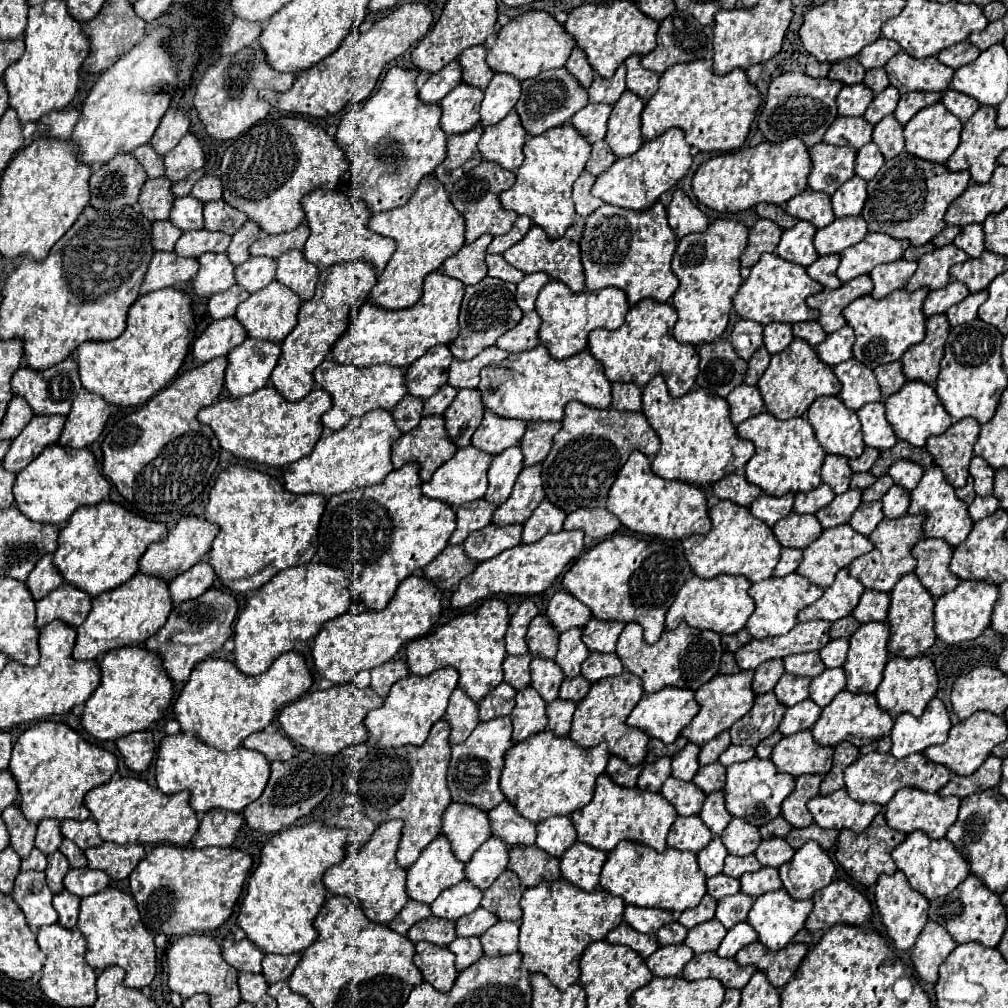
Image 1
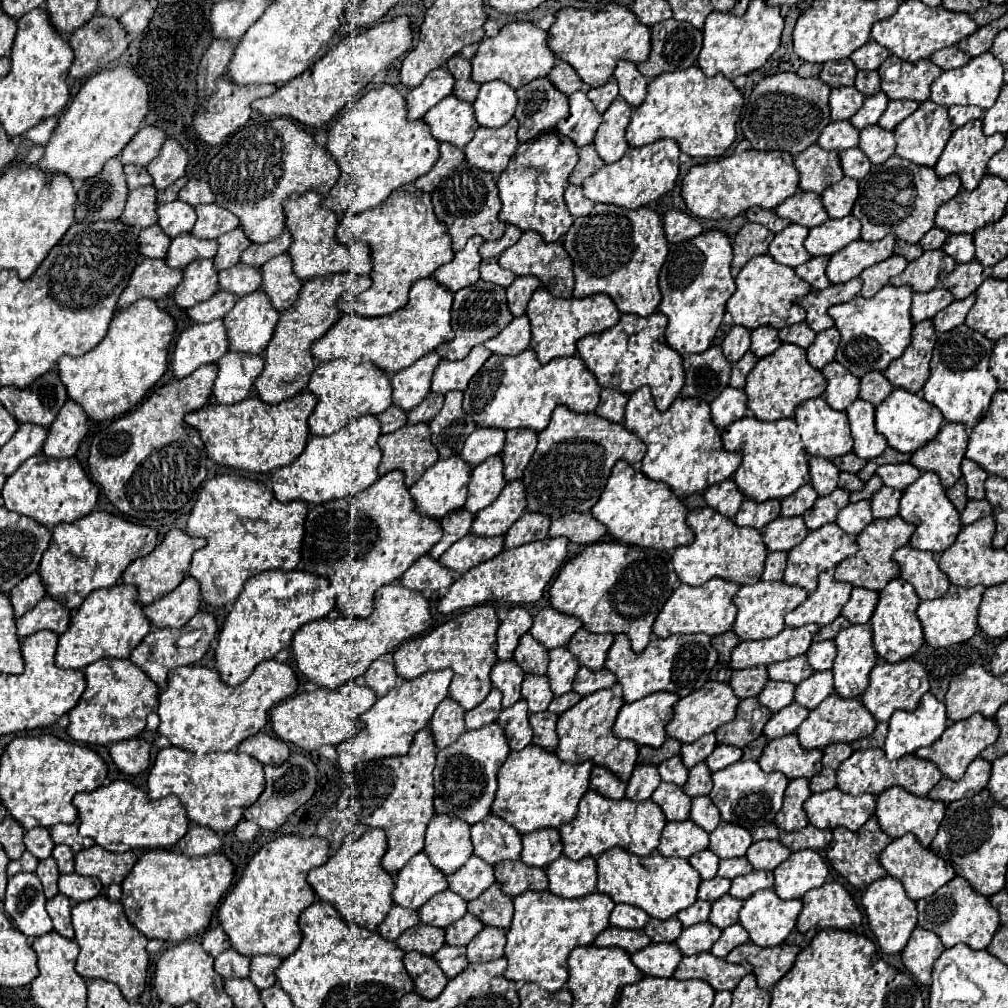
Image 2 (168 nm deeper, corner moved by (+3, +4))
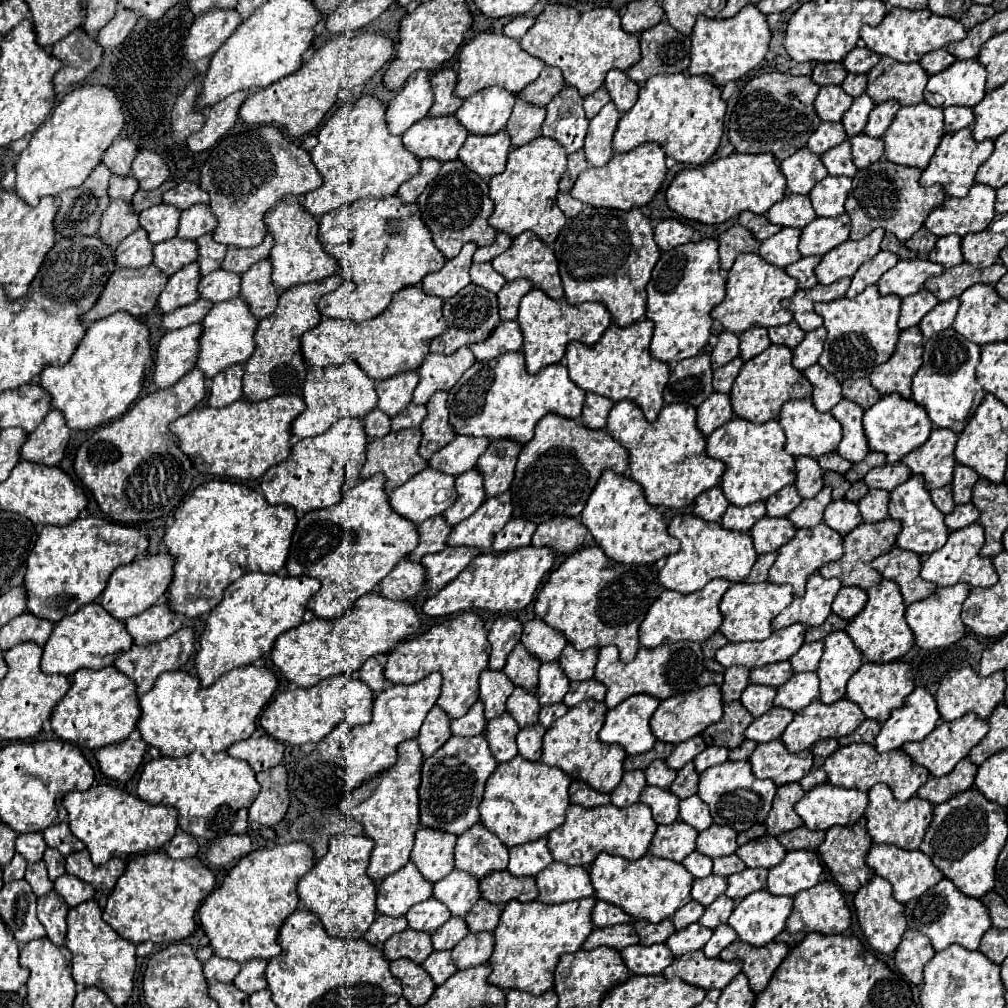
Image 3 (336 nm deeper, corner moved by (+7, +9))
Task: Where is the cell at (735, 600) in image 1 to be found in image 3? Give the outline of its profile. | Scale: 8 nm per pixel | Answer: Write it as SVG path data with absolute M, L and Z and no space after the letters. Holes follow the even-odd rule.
M713 580L705 588L691 592L691 594L679 594L673 590L663 590L663 594L653 602L645 620L641 622L641 628L639 628L641 646L653 648L653 646L663 644L665 640L667 642L677 642L677 640L703 642L709 636L713 636L723 622L719 602L721 602L723 594L727 592L727 588L729 588L727 580Z

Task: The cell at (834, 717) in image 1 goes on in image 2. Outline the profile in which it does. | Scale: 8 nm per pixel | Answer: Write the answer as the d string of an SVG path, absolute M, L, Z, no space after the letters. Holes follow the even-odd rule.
M833 693L807 715L807 719L801 723L801 727L797 727L797 737L799 737L799 745L803 749L823 749L831 743L839 743L839 741L851 743L855 739L869 737L875 731L875 725L877 725L877 721L859 703L859 699L841 699L839 695Z

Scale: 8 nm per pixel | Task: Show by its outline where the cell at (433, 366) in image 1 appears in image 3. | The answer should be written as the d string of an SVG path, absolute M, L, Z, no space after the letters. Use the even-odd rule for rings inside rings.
M407 370L407 372L395 374L395 378L379 380L377 382L377 394L379 394L377 408L381 408L389 416L397 416L413 400L413 390L417 384L419 384L417 370Z

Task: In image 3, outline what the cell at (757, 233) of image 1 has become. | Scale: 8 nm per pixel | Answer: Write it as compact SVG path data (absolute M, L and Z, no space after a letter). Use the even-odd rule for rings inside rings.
M731 226L729 230L725 230L719 238L719 256L721 256L721 268L729 270L737 258L737 254L743 252L755 252L759 248L759 240L751 234L751 230L747 230L745 226Z

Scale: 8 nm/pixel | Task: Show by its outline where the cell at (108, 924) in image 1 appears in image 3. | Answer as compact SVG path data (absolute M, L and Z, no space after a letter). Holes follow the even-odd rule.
M95 900L83 902L69 910L67 914L67 938L65 946L73 954L71 970L73 980L83 986L97 986L103 990L115 1006L123 1006L133 992L133 976L137 968L135 944L121 938L109 924L101 918L103 910Z

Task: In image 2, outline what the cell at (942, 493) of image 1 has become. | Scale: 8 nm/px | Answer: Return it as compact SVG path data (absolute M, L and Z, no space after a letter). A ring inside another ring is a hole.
M921 473L921 477L903 491L903 497L899 503L899 517L903 521L915 525L915 533L911 535L909 545L913 549L921 549L921 551L943 553L951 543L955 543L955 539L961 531L959 513L947 499L947 495L939 483L939 477L935 473Z

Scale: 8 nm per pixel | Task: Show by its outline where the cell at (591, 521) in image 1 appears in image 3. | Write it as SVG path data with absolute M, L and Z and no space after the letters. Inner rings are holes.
M557 516L553 520L541 522L533 536L533 546L551 546L563 554L571 554L579 550L585 542L587 528L577 518Z

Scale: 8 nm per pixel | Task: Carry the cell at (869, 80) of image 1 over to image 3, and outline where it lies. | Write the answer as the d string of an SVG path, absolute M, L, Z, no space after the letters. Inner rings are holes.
M847 74L847 78L845 78L845 82L841 84L841 88L843 88L849 96L857 98L857 96L865 94L865 90L867 90L867 76L865 76L865 74Z

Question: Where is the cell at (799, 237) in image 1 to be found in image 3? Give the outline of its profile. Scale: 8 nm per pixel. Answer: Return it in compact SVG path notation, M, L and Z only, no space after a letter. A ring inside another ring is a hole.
M781 228L777 234L773 234L761 242L761 246L759 246L761 258L765 258L769 264L775 264L781 268L797 262L801 258L801 252L797 248L799 236L801 236L801 230L797 230L797 228Z

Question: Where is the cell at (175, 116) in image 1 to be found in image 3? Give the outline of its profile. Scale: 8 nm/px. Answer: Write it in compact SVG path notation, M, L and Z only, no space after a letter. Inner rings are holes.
M119 136L119 138L115 138L115 142L109 146L109 150L105 152L103 164L107 164L111 172L125 176L125 174L129 174L131 164L133 164L137 152L139 152L139 148L137 148L135 142L131 142L129 138Z

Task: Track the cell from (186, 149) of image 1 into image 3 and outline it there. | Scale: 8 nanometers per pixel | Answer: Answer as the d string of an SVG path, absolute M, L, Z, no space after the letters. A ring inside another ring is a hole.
M141 150L133 160L131 174L139 180L141 190L155 190L169 178L169 166L155 150Z

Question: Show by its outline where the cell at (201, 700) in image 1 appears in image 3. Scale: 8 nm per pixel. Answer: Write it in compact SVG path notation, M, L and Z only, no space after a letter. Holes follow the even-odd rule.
M267 666L235 668L213 686L203 688L197 676L183 670L163 672L153 690L139 698L141 718L139 732L149 746L161 750L163 756L185 756L205 750L227 750L237 740L245 740L255 730L255 718L277 690L277 676Z

